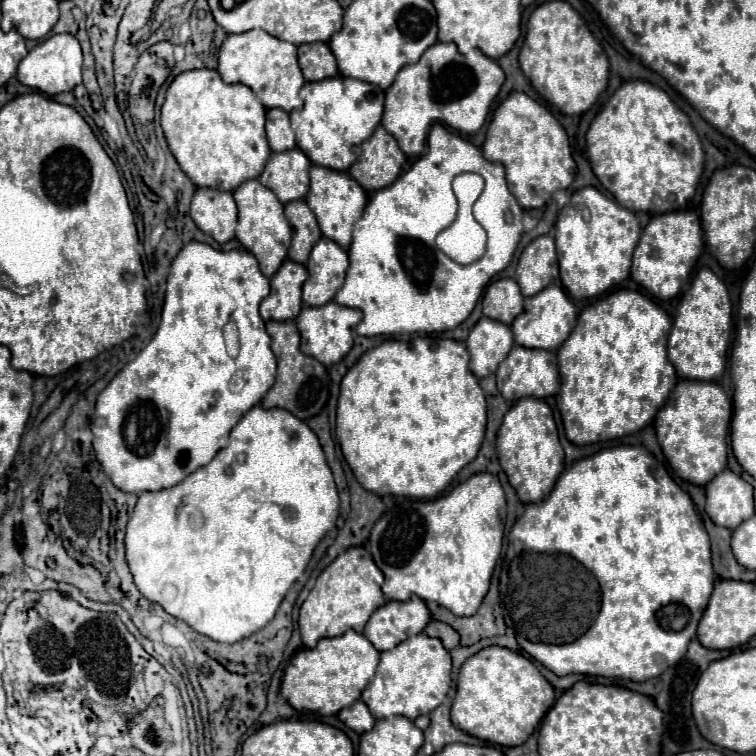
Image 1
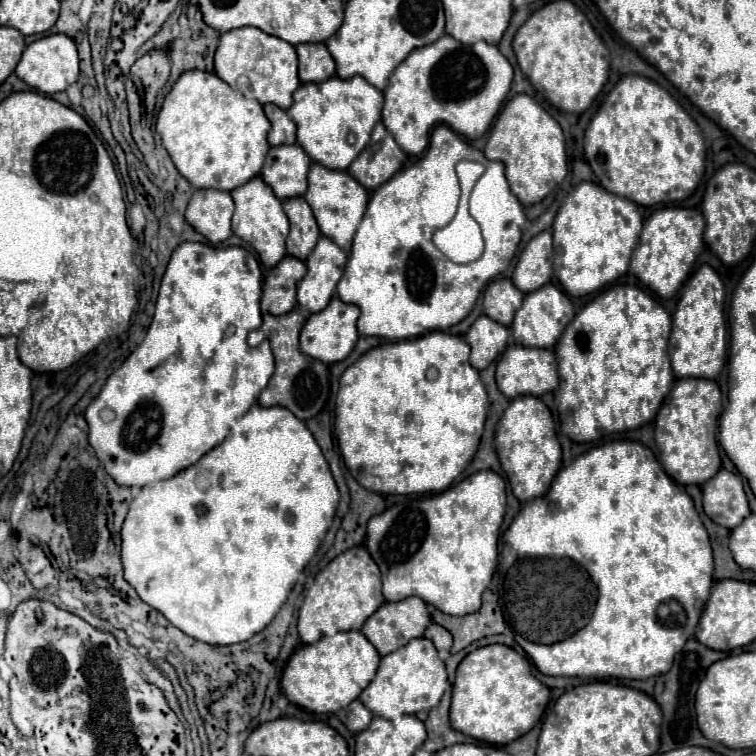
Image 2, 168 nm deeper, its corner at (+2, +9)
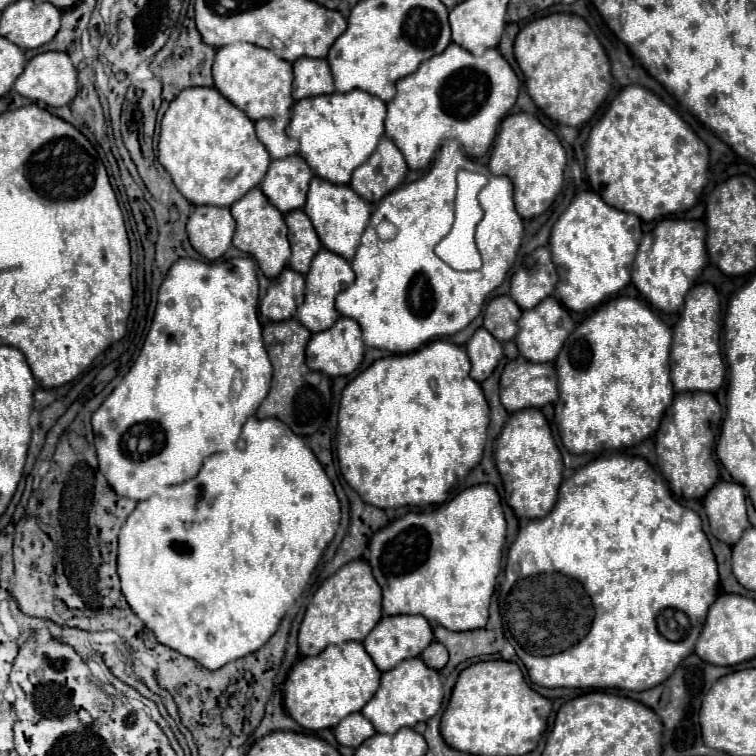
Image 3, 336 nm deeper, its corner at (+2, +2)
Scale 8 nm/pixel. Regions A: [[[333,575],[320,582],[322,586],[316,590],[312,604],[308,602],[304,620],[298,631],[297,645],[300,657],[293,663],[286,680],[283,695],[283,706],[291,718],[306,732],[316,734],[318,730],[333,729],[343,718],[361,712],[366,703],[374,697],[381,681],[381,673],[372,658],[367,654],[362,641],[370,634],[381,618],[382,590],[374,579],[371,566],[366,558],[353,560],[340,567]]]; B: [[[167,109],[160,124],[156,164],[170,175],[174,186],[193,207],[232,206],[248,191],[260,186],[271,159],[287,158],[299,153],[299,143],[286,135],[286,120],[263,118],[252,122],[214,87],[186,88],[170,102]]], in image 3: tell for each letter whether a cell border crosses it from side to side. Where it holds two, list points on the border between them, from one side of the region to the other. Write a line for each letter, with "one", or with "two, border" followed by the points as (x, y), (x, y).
A: two, border (360, 643), (354, 640), (331, 643), (316, 655), (300, 656)
B: two, border (255, 122), (253, 124), (255, 134), (271, 158)

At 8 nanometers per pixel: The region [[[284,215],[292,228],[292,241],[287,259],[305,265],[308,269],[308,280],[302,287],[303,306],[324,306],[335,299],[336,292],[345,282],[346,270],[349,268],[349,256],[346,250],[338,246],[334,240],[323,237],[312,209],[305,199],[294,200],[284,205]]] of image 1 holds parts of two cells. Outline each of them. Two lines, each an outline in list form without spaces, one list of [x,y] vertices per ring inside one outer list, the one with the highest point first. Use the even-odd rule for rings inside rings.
[[[305,199],[285,204],[284,215],[292,228],[292,241],[287,259],[305,265],[312,248],[323,237],[319,225]]]
[[[322,237],[305,264],[309,277],[302,287],[303,306],[316,308],[335,299],[336,292],[345,282],[349,262],[346,250],[334,240]]]

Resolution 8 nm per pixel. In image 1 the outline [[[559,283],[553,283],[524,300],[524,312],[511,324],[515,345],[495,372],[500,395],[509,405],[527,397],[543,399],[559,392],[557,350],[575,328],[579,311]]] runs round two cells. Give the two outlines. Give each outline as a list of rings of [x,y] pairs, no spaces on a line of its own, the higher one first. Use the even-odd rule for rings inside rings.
[[[553,283],[543,291],[537,292],[536,295],[526,298],[524,312],[511,324],[515,345],[557,352],[560,345],[568,339],[570,332],[575,328],[579,316],[576,308],[573,299],[567,295],[559,283]]]
[[[514,345],[511,352],[500,361],[495,372],[500,395],[509,405],[515,405],[527,397],[543,399],[559,392],[560,379],[555,351],[535,350]]]

